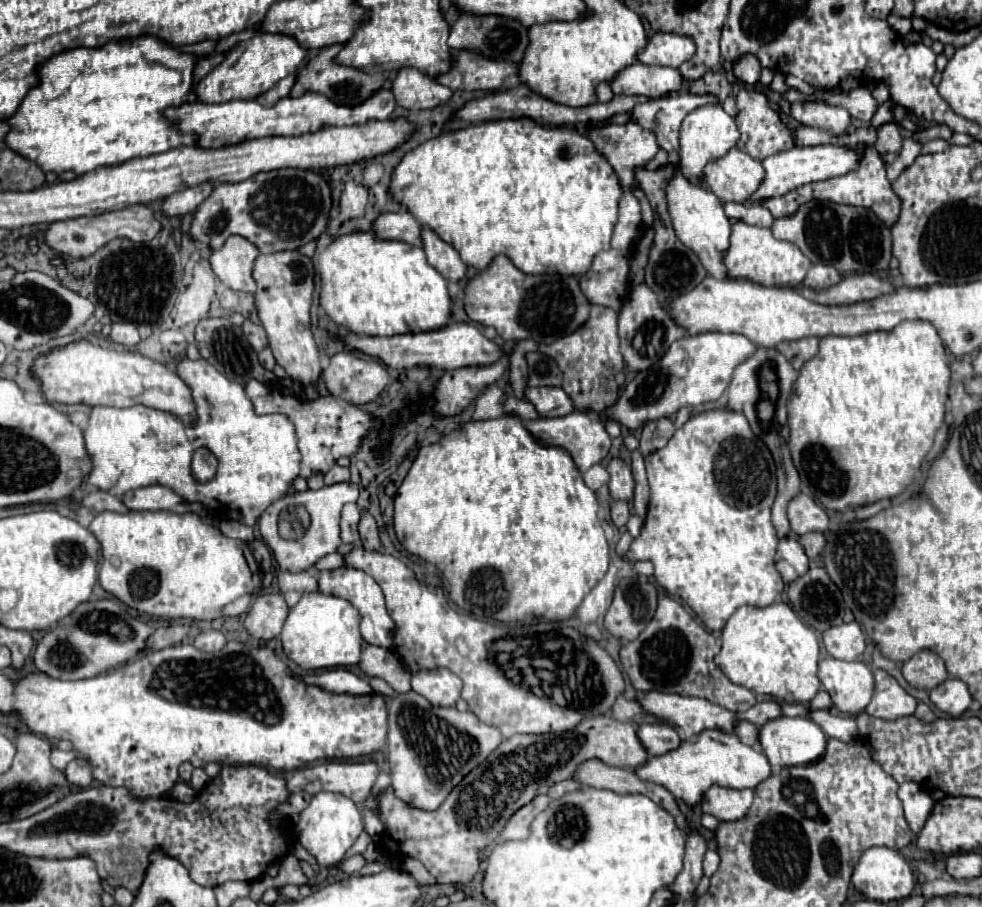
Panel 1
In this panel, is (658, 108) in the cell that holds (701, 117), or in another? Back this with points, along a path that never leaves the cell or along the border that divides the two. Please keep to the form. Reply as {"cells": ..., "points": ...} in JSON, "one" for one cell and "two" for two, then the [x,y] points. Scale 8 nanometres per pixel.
{"cells":"two","points":[[676,155],[680,149],[680,128],[683,119],[691,111],[697,109],[697,107],[718,101]]}

